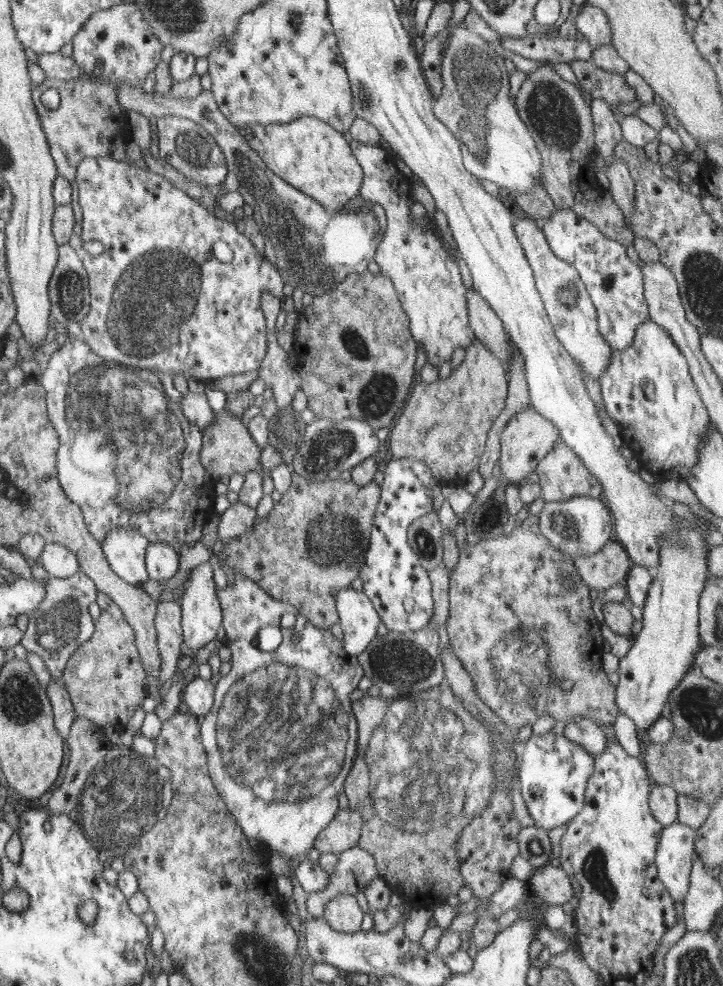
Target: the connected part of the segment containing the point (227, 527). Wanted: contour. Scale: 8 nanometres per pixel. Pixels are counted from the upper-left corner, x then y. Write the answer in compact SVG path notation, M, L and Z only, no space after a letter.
M239 500L221 514L218 537L226 545L230 539L244 535L253 526L256 518L256 509L246 506Z

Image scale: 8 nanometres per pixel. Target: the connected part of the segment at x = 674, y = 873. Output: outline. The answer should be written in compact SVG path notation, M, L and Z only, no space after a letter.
M673 822L663 828L658 854L659 879L678 902L684 902L689 889L690 875L694 862L693 829L681 822Z

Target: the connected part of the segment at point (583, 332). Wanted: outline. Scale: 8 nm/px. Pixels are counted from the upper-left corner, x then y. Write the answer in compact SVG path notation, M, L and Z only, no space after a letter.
M530 218L517 219L515 226L515 235L518 237L523 251L527 253L528 262L535 269L536 286L543 293L545 307L548 310L548 316L551 317L552 324L555 324L556 336L560 336L564 349L579 364L584 366L585 372L592 378L600 380L604 376L607 368L610 367L611 360L614 358L616 349L611 348L607 343L606 337L599 332L599 314L587 292L586 285L583 283L579 271L561 257L557 257L548 243L546 233L544 233L537 221Z

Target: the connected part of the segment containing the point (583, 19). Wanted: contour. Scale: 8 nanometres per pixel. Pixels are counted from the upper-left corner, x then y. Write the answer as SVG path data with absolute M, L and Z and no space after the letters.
M586 5L575 21L578 33L582 33L591 46L612 46L612 27L601 8Z

